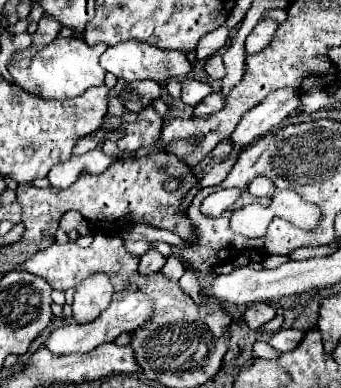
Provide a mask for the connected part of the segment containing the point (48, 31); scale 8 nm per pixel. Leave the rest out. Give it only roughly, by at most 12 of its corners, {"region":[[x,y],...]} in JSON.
{"region":[[42,16],[32,36],[32,46],[16,52],[18,58],[46,48],[56,40],[62,24]]}

